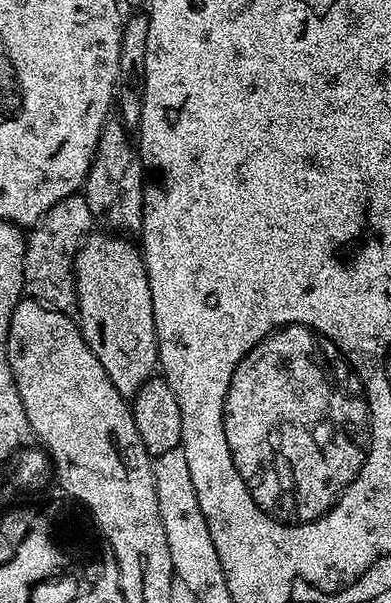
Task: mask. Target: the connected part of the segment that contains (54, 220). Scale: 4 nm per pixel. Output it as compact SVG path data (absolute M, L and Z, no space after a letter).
M74 193L69 198L63 198L46 217L40 219L39 226L27 235L25 248L25 284L24 293L51 306L54 310L71 311L76 306L76 276L74 263L76 254L84 244L84 239L93 233L94 219L86 200Z

